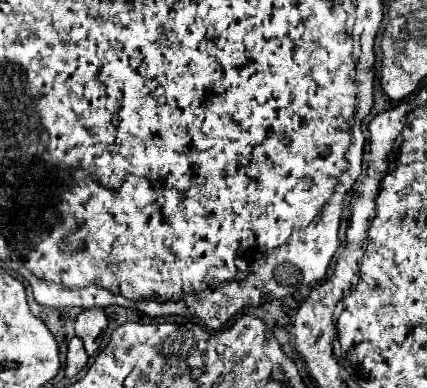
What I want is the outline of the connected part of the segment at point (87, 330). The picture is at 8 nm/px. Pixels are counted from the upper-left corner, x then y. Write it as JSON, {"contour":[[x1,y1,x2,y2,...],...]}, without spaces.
{"contour":[[88,308,88,310,82,310,78,314,78,318,76,318,76,336,82,338,88,356,92,356,98,350,96,338,106,326,108,326,108,320,106,320,106,314,104,314,102,308]]}

